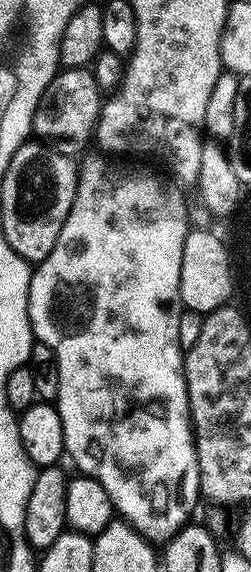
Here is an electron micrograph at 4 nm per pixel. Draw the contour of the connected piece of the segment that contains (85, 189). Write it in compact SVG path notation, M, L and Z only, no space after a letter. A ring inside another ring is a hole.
M99 157L94 161L88 159L85 163L79 164L78 170L80 180L78 181L78 189L74 197L74 205L70 209L70 213L66 217L66 225L62 225L62 233L58 233L58 241L54 245L54 249L50 249L50 257L46 257L33 270L32 280L30 281L30 297L28 298L28 316L30 317L30 325L32 326L33 336L39 342L50 345L50 349L54 349L56 360L58 361L58 397L54 400L56 412L62 417L62 433L64 434L64 449L67 458L72 458L76 462L76 471L82 475L89 475L94 481L98 481L102 485L102 489L106 489L106 493L112 502L112 510L125 523L129 523L138 533L142 533L146 538L156 545L163 545L168 540L173 539L183 527L189 522L192 510L196 507L196 502L201 502L200 493L200 470L198 469L198 457L196 456L196 442L192 439L192 421L188 417L188 394L186 393L186 381L184 380L184 351L178 341L178 321L180 320L180 312L182 304L180 301L180 278L182 277L182 245L186 241L190 224L188 224L188 211L184 208L184 195L179 186L167 183L160 175L155 175L152 171L131 171L128 167L115 167L115 162L109 161L107 158Z

